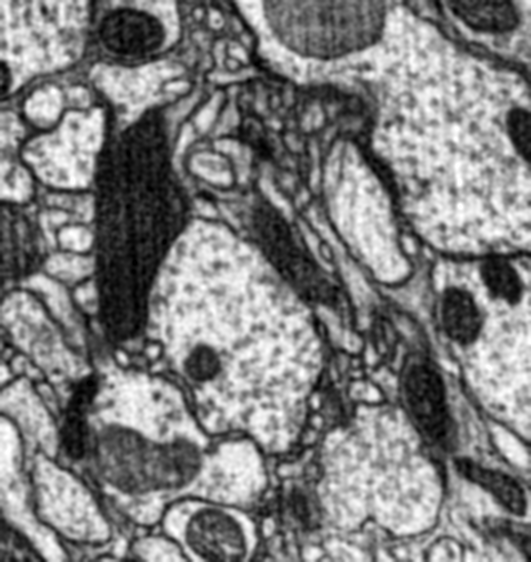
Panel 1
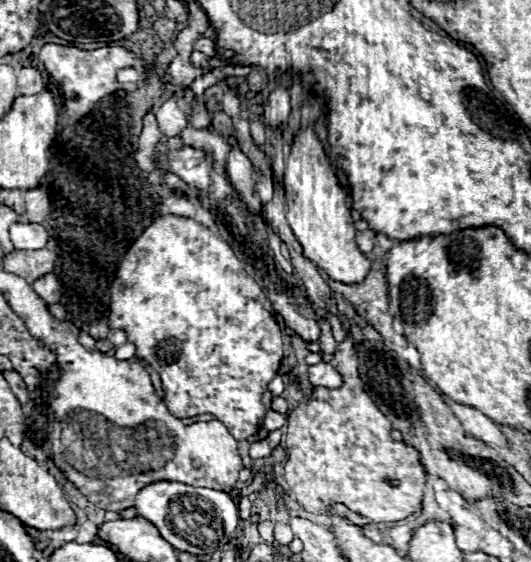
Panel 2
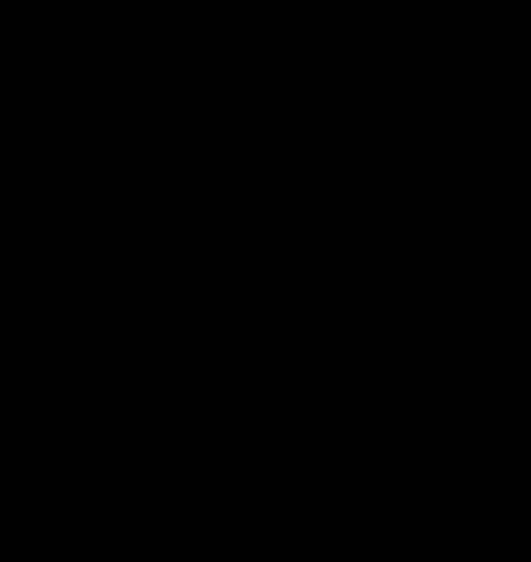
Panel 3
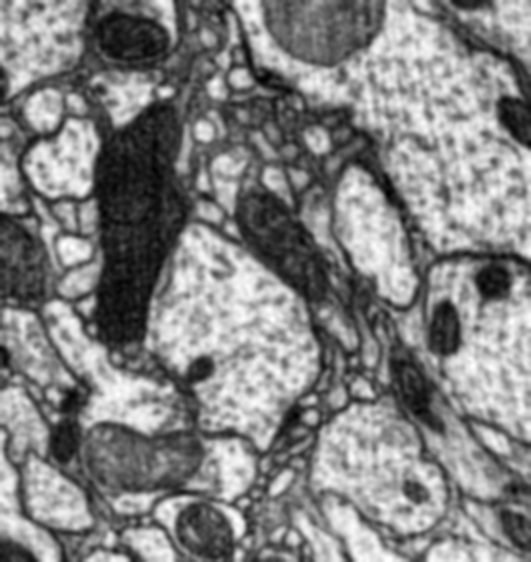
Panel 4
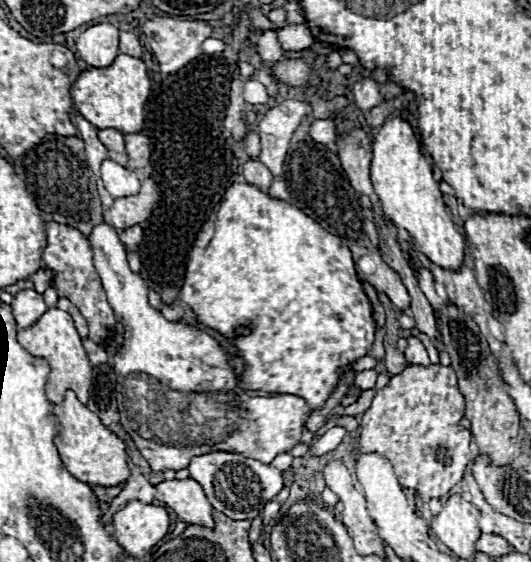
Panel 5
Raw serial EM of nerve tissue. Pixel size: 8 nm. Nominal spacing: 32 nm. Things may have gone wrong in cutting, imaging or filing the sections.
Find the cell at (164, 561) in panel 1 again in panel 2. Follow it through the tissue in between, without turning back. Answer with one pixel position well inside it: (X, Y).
(137, 537)

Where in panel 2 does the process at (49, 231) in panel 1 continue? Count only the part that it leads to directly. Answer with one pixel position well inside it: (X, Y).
(1, 219)

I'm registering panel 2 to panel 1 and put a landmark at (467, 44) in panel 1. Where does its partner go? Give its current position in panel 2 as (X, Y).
(420, 18)

